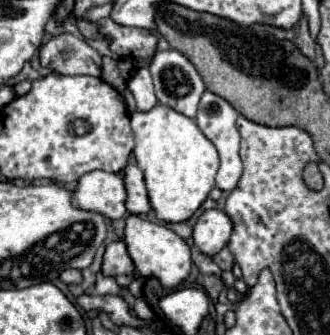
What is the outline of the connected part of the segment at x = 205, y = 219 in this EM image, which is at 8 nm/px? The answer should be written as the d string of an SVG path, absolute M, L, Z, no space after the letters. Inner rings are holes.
M217 208L205 210L199 216L195 230L193 230L195 248L205 256L215 256L229 242L231 230L233 230L233 226L225 212L217 210Z

